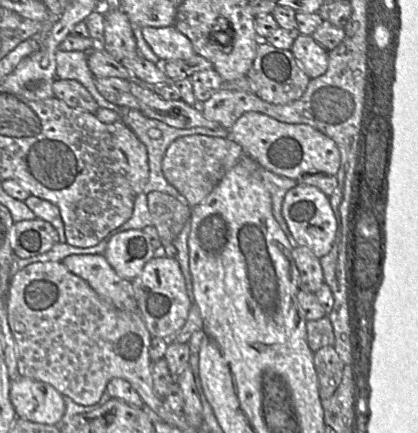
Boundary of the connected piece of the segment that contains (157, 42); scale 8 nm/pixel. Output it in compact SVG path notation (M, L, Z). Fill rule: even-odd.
M174 24L166 27L142 27L143 38L161 61L188 59L196 55L191 41Z

